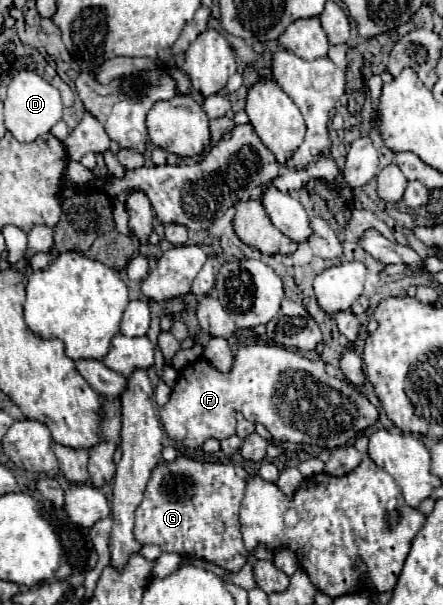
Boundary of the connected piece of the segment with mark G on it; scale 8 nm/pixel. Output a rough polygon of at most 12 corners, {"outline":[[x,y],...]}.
{"outline":[[159,462],[137,542],[233,572],[247,472]]}

